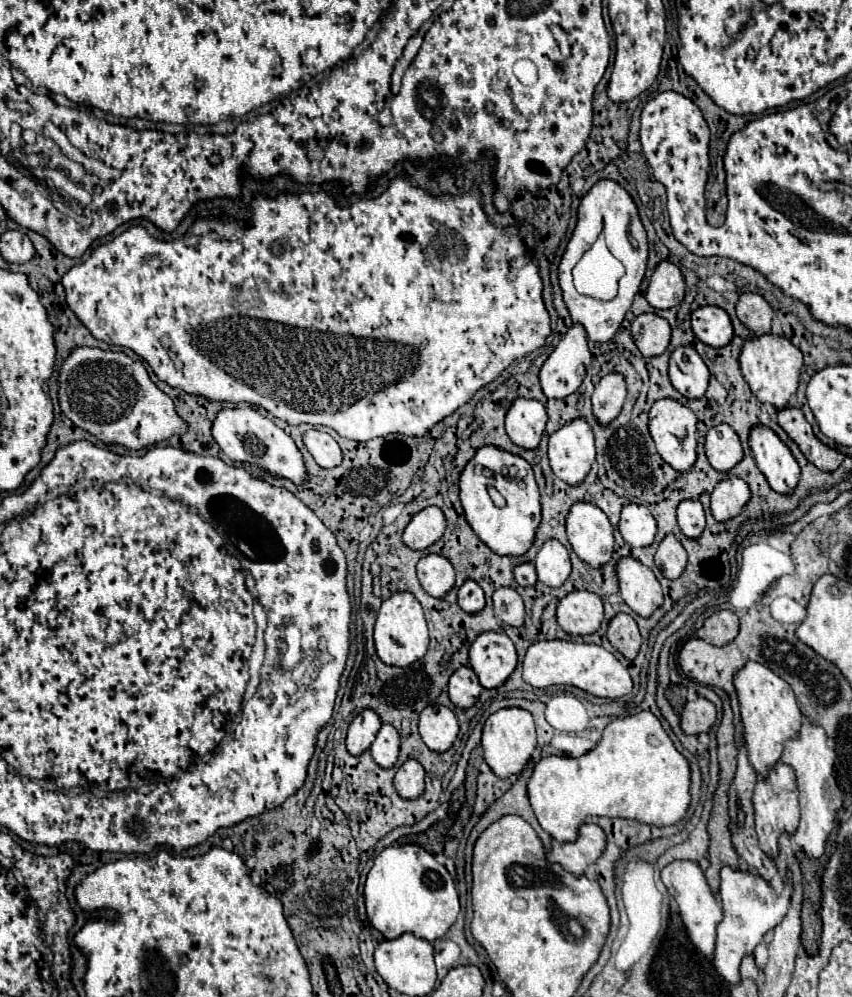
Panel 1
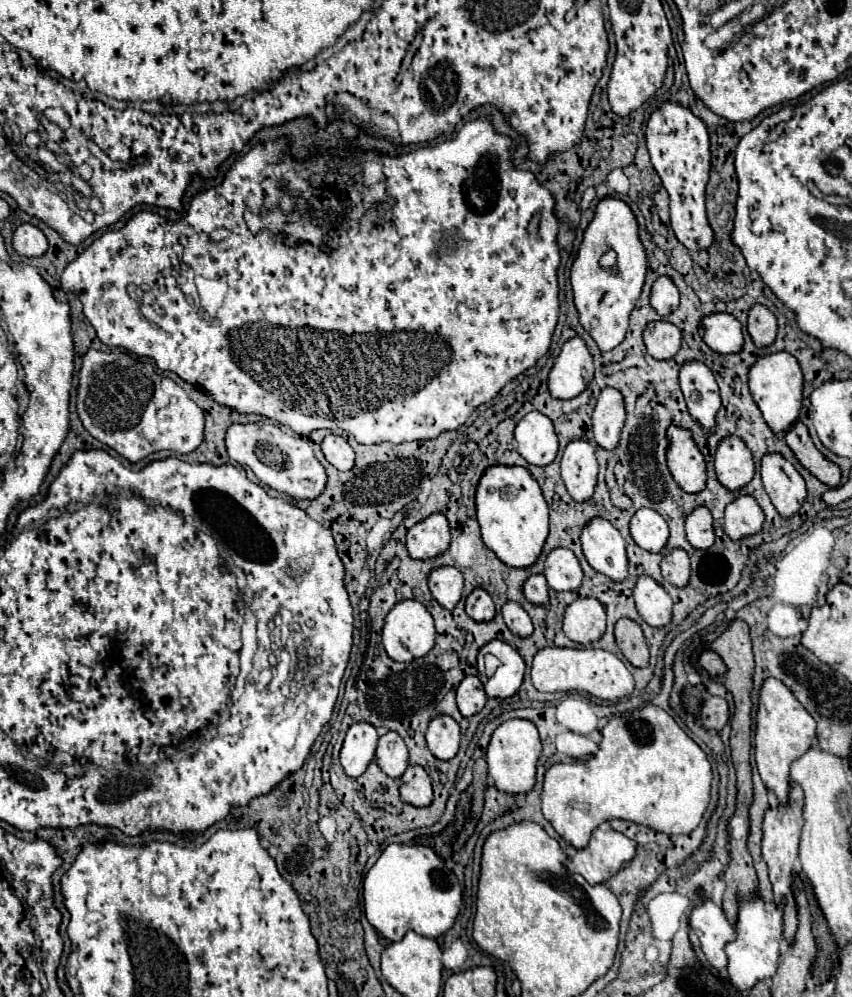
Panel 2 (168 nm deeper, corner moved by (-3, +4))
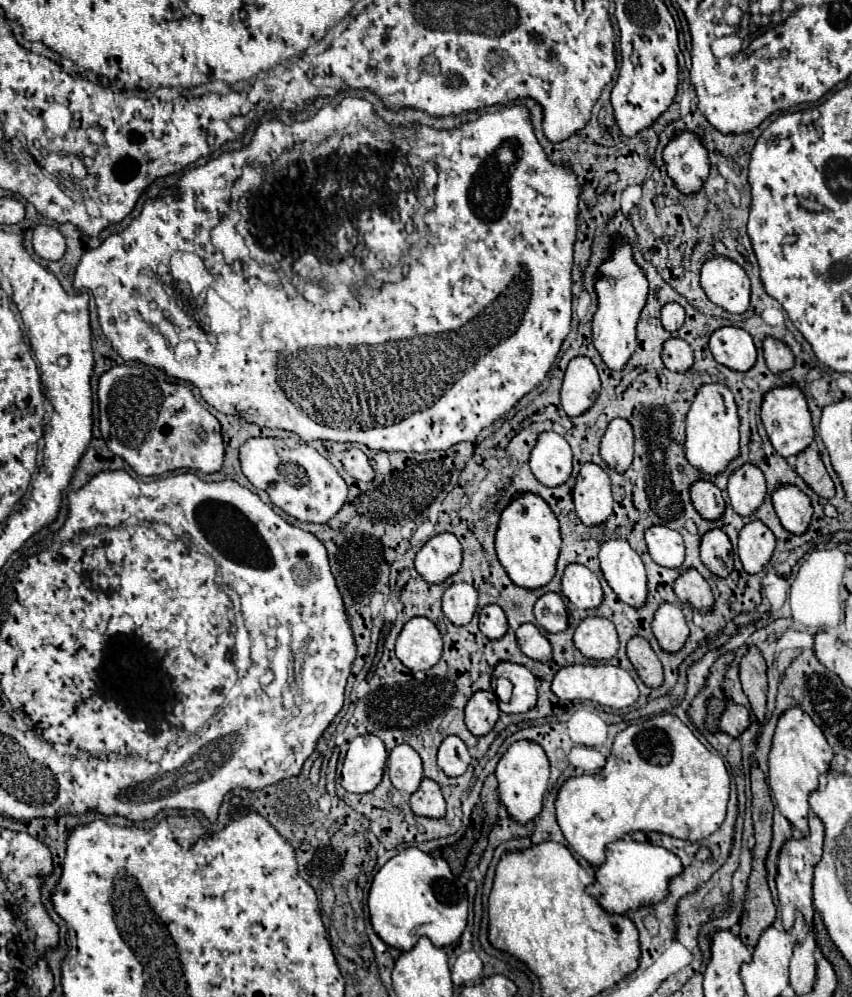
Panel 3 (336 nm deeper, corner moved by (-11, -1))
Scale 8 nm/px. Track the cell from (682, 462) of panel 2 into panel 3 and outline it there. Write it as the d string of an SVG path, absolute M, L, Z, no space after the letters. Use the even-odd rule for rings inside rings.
M706 480L694 482L690 496L696 512L704 520L720 520L724 516L724 510L726 510L724 496L712 482L706 482Z

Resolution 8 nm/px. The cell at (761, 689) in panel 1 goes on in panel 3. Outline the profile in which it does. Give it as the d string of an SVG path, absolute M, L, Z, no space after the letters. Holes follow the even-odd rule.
M800 708L786 710L776 726L776 734L770 750L770 788L776 798L776 806L784 818L802 834L808 836L808 796L818 790L820 774L826 774L832 762L832 748L828 746L822 730Z

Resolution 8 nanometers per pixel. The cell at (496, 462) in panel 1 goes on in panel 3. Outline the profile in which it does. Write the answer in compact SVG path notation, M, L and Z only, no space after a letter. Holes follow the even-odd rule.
M532 492L518 494L514 502L502 512L500 526L496 532L498 560L508 572L510 580L516 586L528 590L546 586L556 572L558 550L560 550L560 528L550 506L538 494Z

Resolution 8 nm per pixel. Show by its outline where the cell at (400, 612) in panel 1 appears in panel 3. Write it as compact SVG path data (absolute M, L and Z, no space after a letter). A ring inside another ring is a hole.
M420 616L412 618L396 640L396 656L412 672L436 666L442 656L442 636L434 622Z

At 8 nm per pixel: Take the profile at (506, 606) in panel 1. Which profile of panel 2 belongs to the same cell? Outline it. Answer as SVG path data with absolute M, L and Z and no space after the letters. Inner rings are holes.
M516 601L504 603L502 617L512 633L516 633L520 637L528 637L532 633L532 621L530 621L528 613L522 609L522 605L516 605Z

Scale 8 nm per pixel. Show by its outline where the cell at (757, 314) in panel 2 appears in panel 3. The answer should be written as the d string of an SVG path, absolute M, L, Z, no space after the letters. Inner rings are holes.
M774 338L764 340L764 358L766 358L768 368L774 374L782 374L782 372L790 370L796 364L794 354L790 352L790 348L784 342L778 342Z

